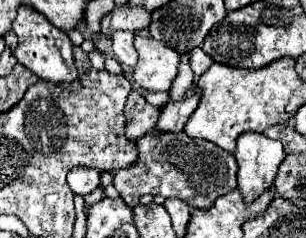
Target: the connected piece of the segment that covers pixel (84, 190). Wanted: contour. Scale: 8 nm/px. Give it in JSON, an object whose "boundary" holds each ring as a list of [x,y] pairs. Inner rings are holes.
{"boundary":[[[74,167],[68,173],[68,185],[76,195],[88,195],[100,185],[100,171],[92,167]]]}

